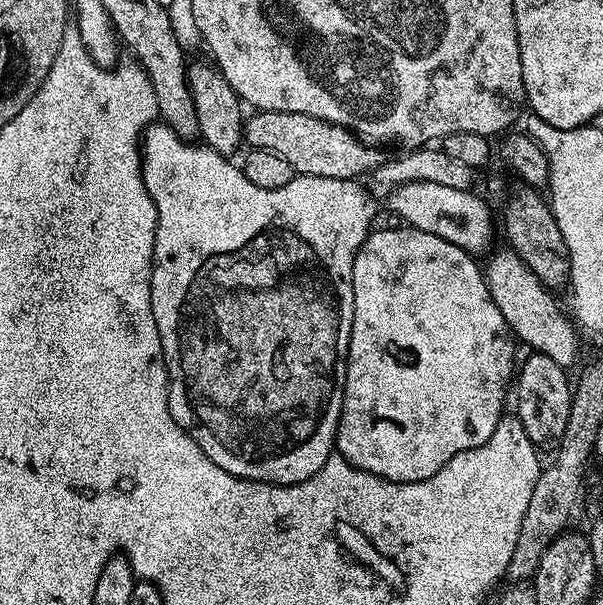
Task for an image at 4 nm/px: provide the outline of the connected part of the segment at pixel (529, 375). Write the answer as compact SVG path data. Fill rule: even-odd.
M538 353L528 355L528 359L524 363L522 360L517 371L518 379L513 387L514 410L525 425L525 433L529 433L536 445L543 445L550 439L558 441L563 438L563 430L571 412L573 383L567 380L568 372L552 358Z

